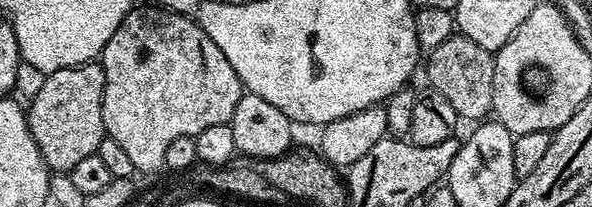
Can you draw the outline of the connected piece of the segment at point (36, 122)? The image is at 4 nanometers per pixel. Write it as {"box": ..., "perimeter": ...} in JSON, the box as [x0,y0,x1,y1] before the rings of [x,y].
{"box":[28,61,106,172],"perimeter":[[[97,61],[85,62],[72,68],[60,68],[41,81],[42,87],[35,92],[30,106],[28,102],[28,128],[51,171],[69,172],[84,160],[84,156],[98,152],[106,133],[102,119],[104,72]]]}

